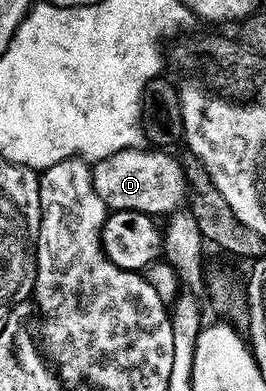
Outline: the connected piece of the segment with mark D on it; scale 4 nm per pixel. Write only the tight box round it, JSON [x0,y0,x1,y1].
[92,146,187,218]

